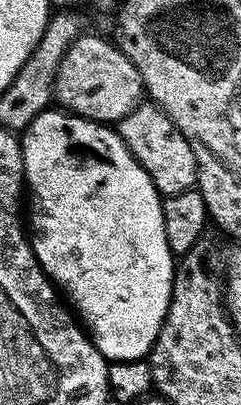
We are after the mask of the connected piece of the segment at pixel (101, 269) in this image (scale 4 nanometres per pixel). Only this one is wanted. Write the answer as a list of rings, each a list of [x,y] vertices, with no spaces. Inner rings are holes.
[[[48,108],[46,113],[37,115],[33,123],[22,134],[23,175],[26,188],[31,193],[31,221],[29,217],[29,240],[31,250],[39,265],[47,276],[65,294],[66,300],[77,310],[82,324],[92,341],[95,342],[101,356],[113,361],[137,361],[146,358],[151,352],[153,343],[161,331],[161,323],[167,314],[171,298],[171,281],[175,278],[176,258],[173,256],[169,243],[165,239],[165,223],[163,222],[163,203],[161,195],[155,190],[151,176],[133,159],[131,152],[125,147],[118,132],[110,124],[90,121],[84,117],[76,117],[74,113]]]

